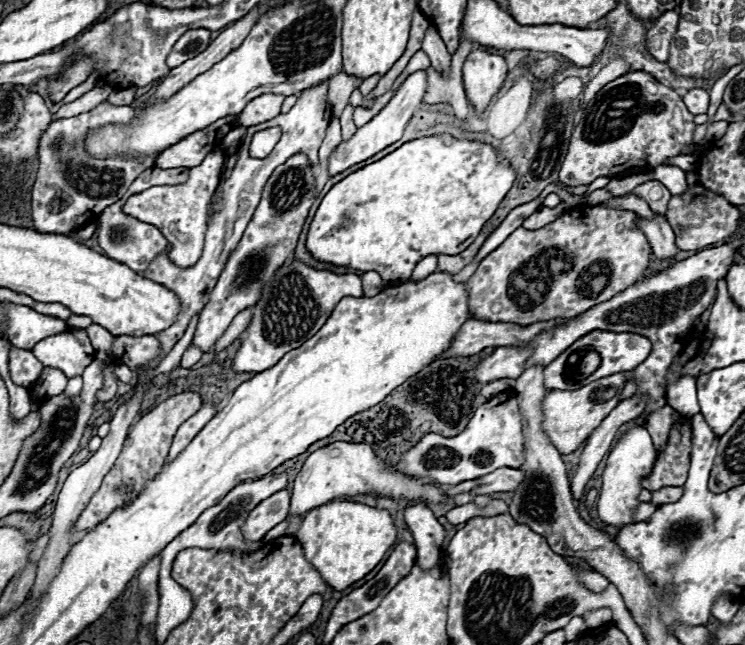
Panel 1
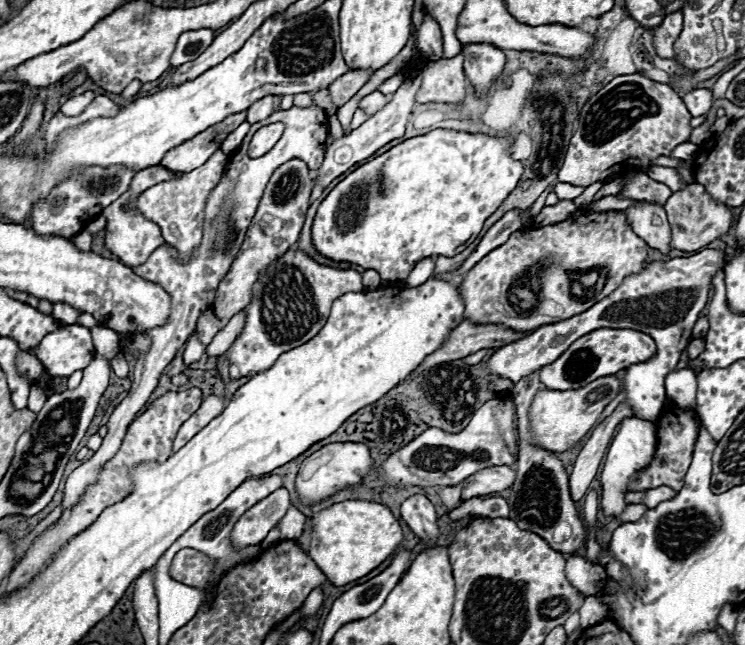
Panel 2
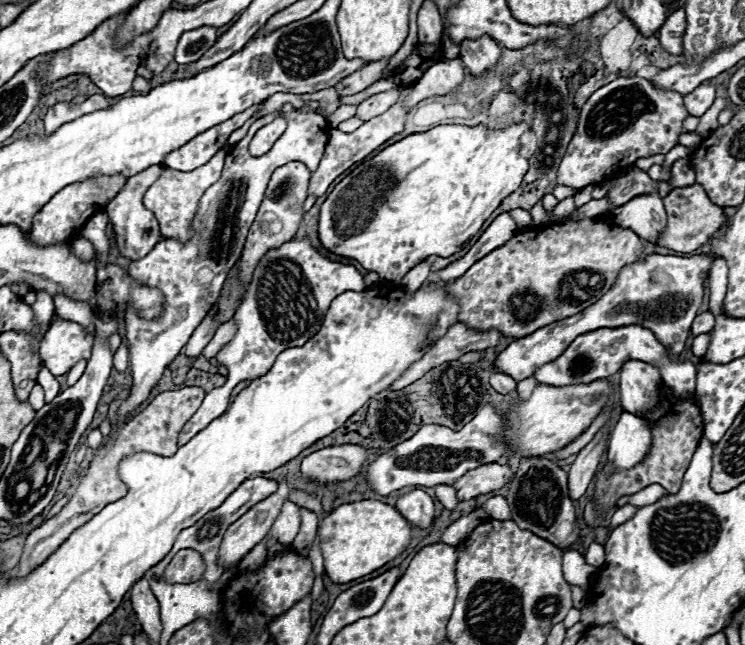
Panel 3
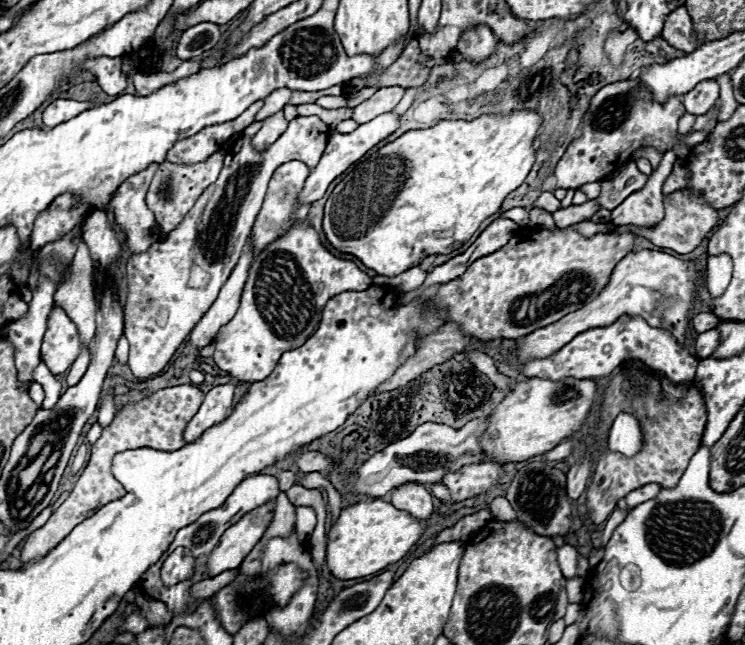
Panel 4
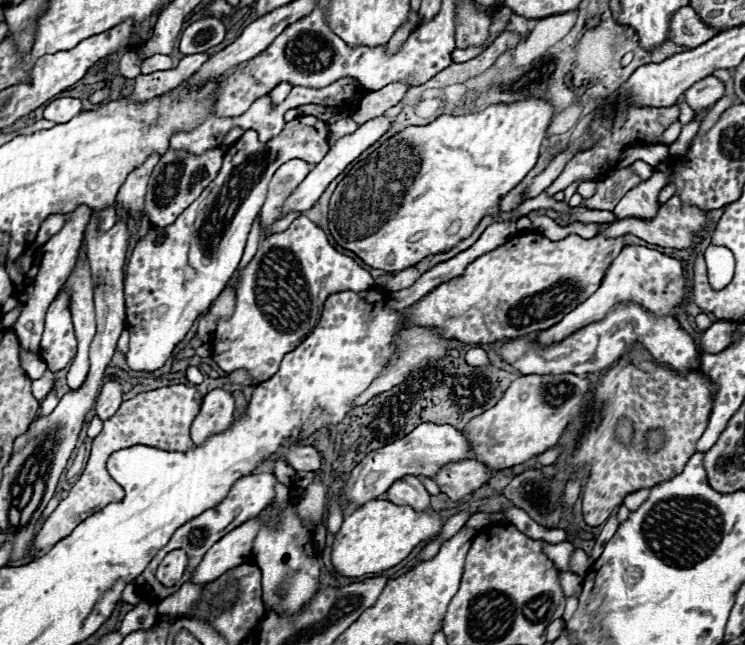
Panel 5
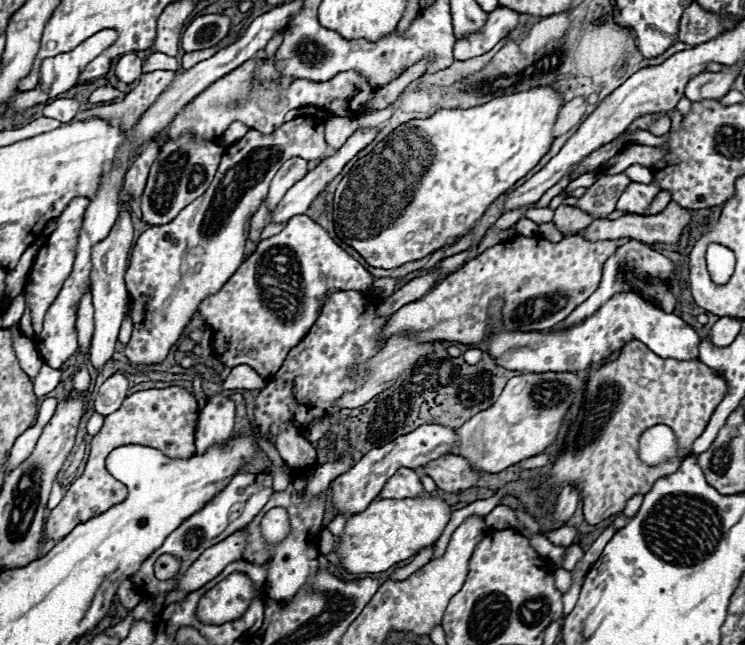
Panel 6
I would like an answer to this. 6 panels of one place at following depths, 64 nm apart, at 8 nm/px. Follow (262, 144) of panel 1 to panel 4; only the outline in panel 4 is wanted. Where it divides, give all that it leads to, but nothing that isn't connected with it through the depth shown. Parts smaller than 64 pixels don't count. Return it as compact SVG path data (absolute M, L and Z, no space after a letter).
M272 114L264 120L262 128L256 132L256 136L252 138L252 146L256 148L256 152L264 152L264 148L268 148L268 144L276 142L276 138L284 132L284 114Z

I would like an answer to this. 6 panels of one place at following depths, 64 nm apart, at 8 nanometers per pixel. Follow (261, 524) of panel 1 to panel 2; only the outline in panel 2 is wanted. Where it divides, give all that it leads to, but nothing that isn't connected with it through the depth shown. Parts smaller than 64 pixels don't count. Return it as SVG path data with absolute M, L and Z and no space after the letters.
M278 488L272 496L254 504L234 526L232 542L234 546L252 546L260 544L266 534L284 518L286 510L290 508L290 494L286 488Z

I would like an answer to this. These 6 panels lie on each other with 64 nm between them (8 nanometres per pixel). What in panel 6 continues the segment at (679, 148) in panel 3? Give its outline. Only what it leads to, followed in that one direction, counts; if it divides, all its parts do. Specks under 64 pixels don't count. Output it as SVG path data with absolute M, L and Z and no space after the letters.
M652 180L650 184L640 184L640 182L632 182L628 184L628 188L624 190L624 194L620 196L616 210L620 212L634 212L634 214L648 214L648 206L652 204L652 200L656 198L656 194L660 192L660 186L656 184L656 180Z

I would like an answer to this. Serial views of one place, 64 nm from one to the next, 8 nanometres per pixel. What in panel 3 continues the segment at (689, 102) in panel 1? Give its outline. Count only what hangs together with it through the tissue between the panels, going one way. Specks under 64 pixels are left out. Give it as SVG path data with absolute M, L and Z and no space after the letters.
M700 84L692 94L684 96L684 104L686 110L690 112L690 116L702 116L714 102L716 88L712 84Z

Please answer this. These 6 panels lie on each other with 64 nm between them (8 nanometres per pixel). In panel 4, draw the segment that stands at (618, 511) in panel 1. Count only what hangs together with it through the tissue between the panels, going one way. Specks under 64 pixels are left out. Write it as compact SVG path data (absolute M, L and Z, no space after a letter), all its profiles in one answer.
M626 412L618 414L618 418L610 428L608 448L626 458L632 458L636 456L636 452L640 452L642 446L644 446L644 432L640 428L640 422L632 414Z

